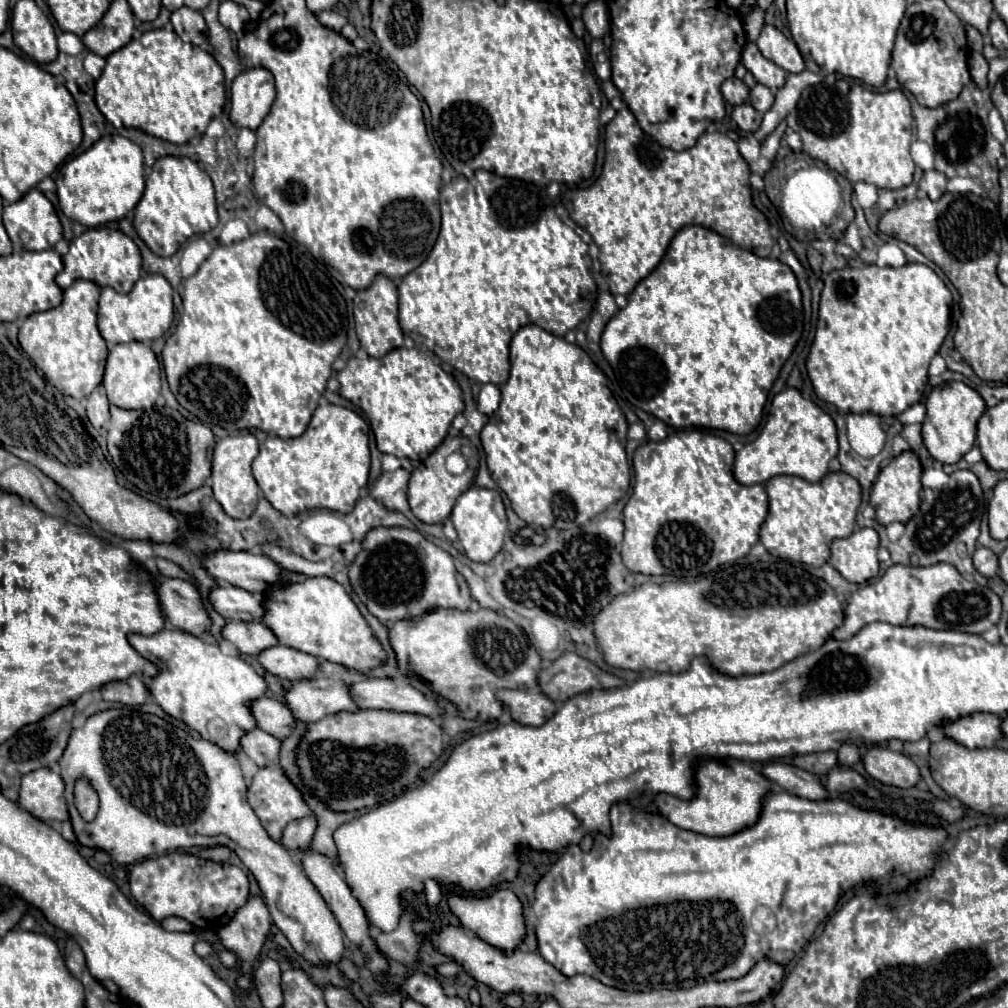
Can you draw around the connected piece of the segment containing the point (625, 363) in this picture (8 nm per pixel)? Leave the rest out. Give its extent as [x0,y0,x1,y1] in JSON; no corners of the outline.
[601,226,803,434]

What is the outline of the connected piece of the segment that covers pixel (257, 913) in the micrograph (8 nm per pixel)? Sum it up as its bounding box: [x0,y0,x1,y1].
[217,894,271,988]

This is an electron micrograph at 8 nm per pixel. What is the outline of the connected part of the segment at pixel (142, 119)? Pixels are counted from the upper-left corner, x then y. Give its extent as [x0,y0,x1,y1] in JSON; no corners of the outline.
[95,28,225,144]

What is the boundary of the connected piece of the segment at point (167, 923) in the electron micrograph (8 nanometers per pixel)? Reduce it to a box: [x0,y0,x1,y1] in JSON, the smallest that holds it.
[161,916,193,932]

